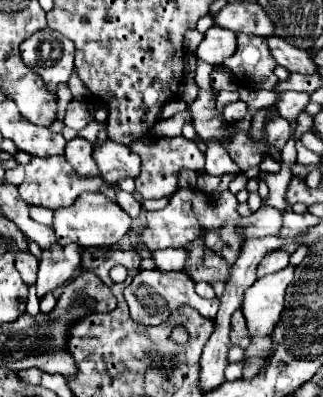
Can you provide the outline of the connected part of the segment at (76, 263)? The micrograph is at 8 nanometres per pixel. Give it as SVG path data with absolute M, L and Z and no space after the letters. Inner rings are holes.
M50 245L50 249L42 251L40 271L36 281L38 299L56 291L60 285L76 277L80 271L80 247L78 245Z

